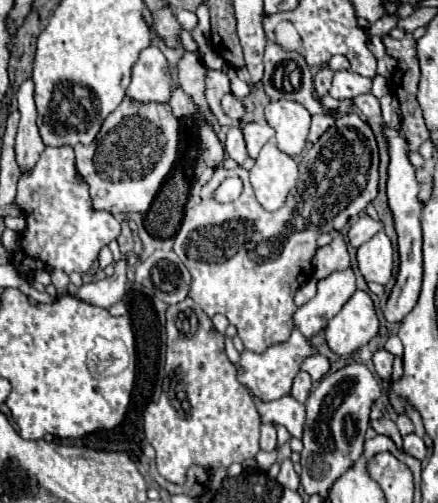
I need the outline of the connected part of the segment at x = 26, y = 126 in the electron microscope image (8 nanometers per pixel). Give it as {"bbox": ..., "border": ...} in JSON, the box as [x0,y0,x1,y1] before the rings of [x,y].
{"bbox":[17,77,43,171],"border":[[[31,77],[25,79],[17,89],[17,101],[19,101],[19,131],[17,131],[17,163],[21,171],[27,171],[31,163],[37,163],[39,155],[43,153],[43,139],[39,135],[37,127],[37,107],[33,101],[33,81]]]}

